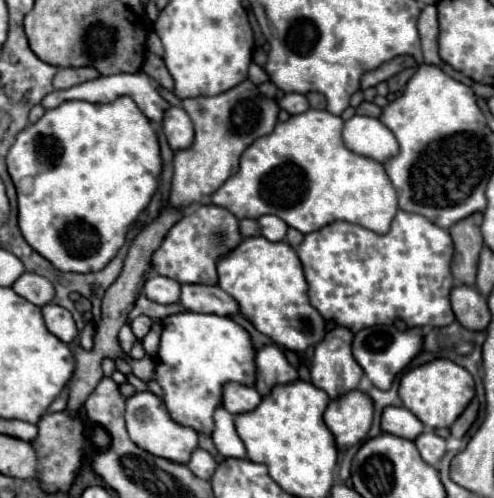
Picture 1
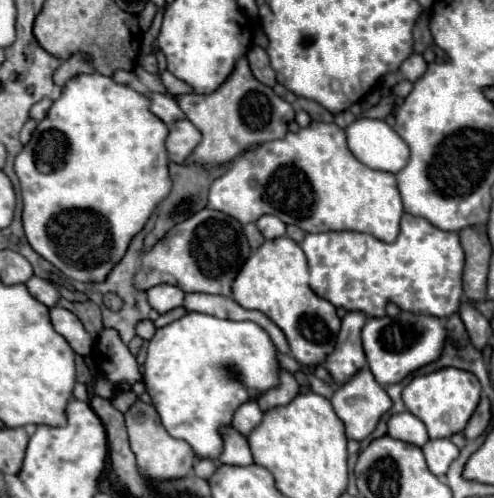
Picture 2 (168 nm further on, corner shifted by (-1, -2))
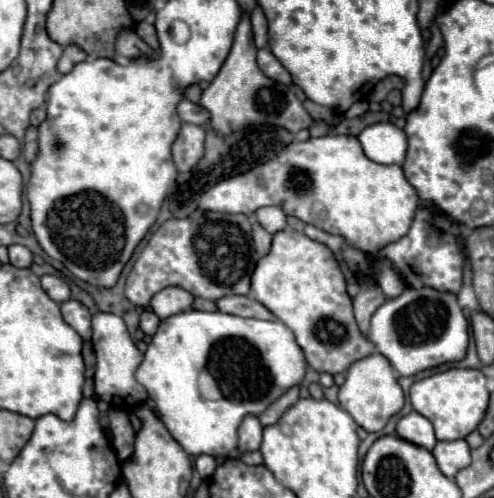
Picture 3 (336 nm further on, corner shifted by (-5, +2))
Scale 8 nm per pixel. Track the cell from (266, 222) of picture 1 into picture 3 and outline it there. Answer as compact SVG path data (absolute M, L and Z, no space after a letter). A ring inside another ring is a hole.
M262 207L262 209L258 209L256 211L256 219L272 235L286 227L286 215L278 207Z

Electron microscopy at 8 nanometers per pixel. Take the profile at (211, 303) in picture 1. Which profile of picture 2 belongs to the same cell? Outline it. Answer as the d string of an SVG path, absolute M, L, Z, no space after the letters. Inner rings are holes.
M188 293L184 297L184 309L186 311L198 311L206 315L214 315L220 319L232 319L232 321L254 321L274 341L276 349L280 353L290 353L290 347L286 343L284 333L262 313L262 311L250 311L240 307L232 297L222 297L222 295L208 295L208 293Z

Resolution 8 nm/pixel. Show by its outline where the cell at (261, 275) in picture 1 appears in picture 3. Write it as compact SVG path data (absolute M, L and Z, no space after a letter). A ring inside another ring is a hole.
M284 229L274 235L270 253L262 257L254 269L252 297L296 333L308 365L318 373L344 373L354 361L374 353L374 343L360 333L354 321L346 277L334 253L304 233Z

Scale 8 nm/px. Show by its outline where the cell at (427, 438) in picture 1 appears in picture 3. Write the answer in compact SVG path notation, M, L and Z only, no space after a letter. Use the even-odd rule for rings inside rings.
M464 439L438 441L436 447L432 449L432 453L436 457L440 471L446 477L454 477L458 473L458 469L464 469L466 465L470 465L470 447Z

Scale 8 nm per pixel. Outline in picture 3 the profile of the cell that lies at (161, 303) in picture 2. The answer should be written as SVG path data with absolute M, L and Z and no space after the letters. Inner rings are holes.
M166 287L152 297L150 307L160 319L166 319L174 313L188 311L192 307L192 301L194 301L194 297L188 291L184 291L180 287Z

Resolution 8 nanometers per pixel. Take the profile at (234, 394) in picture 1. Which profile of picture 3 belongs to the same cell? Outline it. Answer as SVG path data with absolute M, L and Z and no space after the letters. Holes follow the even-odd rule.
M250 415L238 427L238 453L258 451L260 443L262 443L262 425L258 417Z

